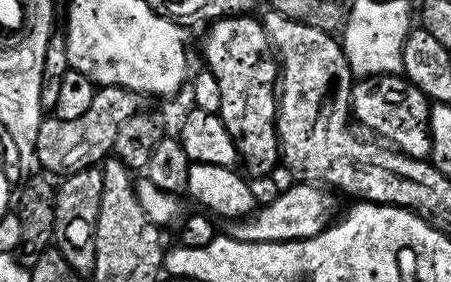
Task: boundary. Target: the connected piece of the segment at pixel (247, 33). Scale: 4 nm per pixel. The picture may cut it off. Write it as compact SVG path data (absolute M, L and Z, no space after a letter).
M253 16L220 19L208 27L205 63L219 80L221 119L237 143L240 161L261 178L282 161L281 140L277 137L279 113L279 66L264 25Z

